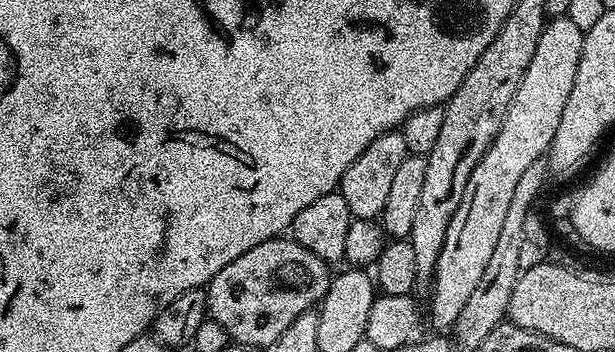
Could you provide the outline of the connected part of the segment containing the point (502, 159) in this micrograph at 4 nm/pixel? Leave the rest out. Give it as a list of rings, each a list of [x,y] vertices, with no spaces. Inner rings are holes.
[[[567,17],[553,18],[551,22],[545,26],[542,37],[538,41],[538,49],[534,49],[534,57],[530,57],[530,65],[526,69],[526,73],[518,85],[518,93],[514,93],[514,101],[510,105],[510,109],[502,121],[502,129],[494,137],[490,149],[482,157],[482,161],[478,161],[474,173],[470,173],[470,181],[466,181],[466,193],[462,193],[462,201],[458,205],[458,209],[454,213],[454,217],[446,229],[446,241],[442,241],[442,253],[438,253],[436,273],[433,275],[430,284],[430,292],[432,291],[432,323],[436,326],[433,328],[448,329],[458,321],[459,313],[462,312],[462,307],[466,305],[466,301],[470,298],[470,293],[474,292],[475,286],[478,285],[478,281],[482,278],[482,273],[485,272],[486,265],[489,264],[489,258],[493,254],[494,245],[497,244],[497,238],[501,235],[502,221],[505,220],[506,209],[509,208],[514,189],[517,187],[518,181],[522,177],[522,173],[526,173],[526,169],[530,169],[530,165],[534,165],[534,161],[544,159],[545,156],[547,156],[548,146],[554,141],[554,133],[558,130],[558,121],[562,121],[562,109],[566,109],[566,97],[570,97],[570,89],[574,89],[574,73],[578,73],[578,61],[582,57],[583,44],[584,32],[580,31],[578,25],[574,25],[574,21],[570,21]]]

